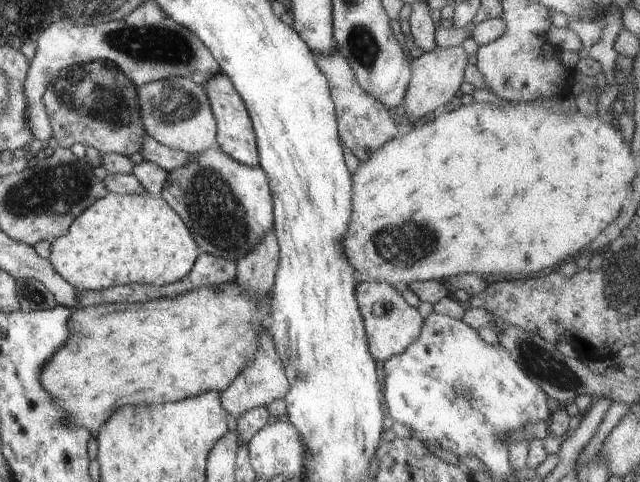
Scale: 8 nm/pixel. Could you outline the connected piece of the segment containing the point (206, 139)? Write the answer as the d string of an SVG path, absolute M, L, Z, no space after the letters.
M187 77L162 78L136 87L140 101L142 125L150 135L166 147L197 155L216 145L217 121L206 91Z

